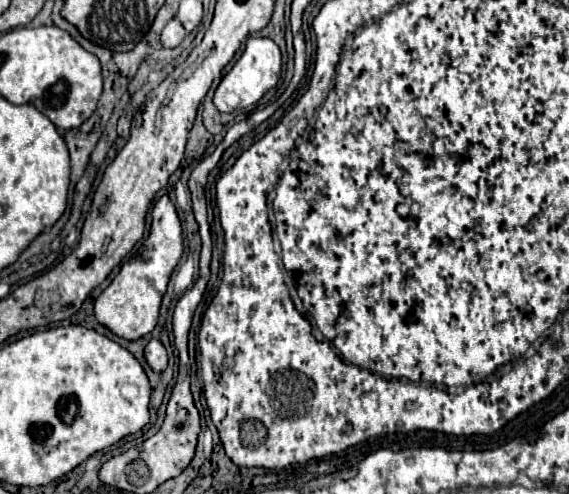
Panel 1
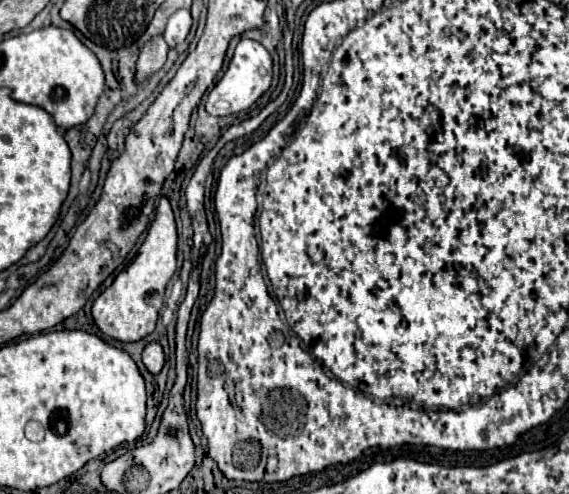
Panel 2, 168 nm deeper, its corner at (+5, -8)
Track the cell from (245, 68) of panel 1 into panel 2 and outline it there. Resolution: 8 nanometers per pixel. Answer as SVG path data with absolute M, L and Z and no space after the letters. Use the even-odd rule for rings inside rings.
M242 38L234 50L234 58L230 60L228 70L214 86L214 90L208 94L206 112L212 116L228 116L228 114L242 112L250 108L270 88L270 82L272 82L272 58L268 50L256 40Z

